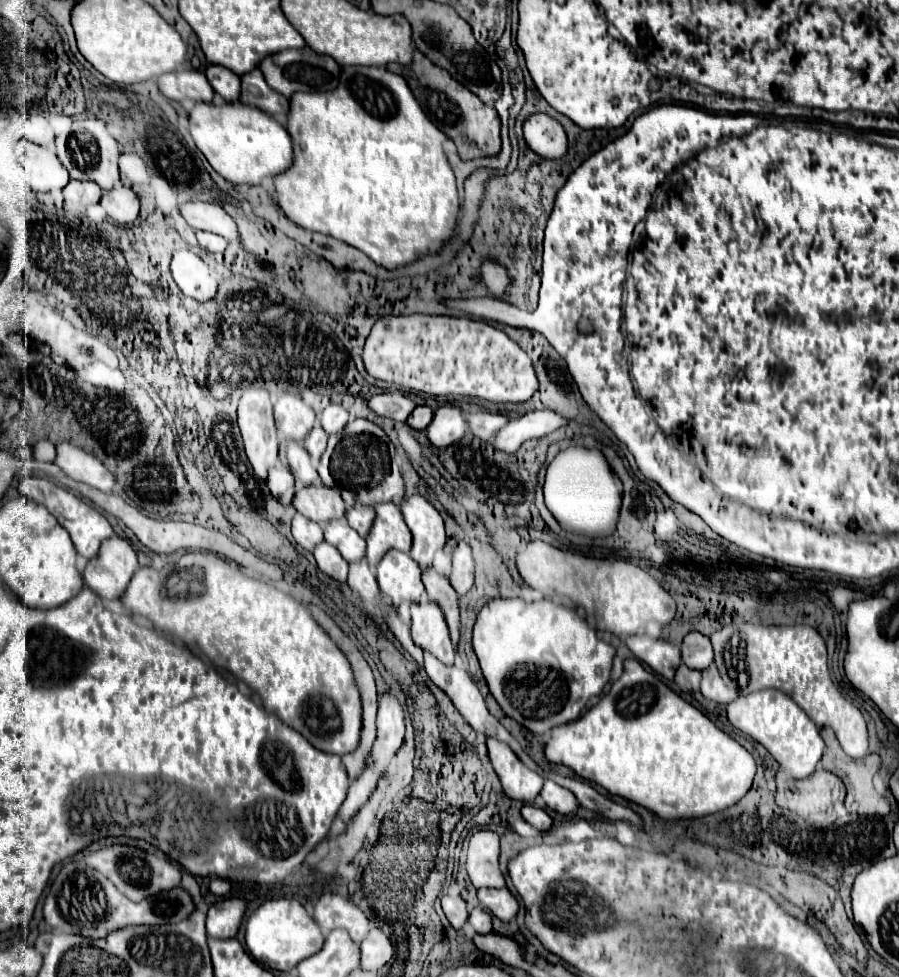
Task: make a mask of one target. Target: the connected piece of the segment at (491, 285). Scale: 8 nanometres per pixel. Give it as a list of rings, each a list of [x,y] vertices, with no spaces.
[[[484,259],[480,265],[480,281],[486,285],[488,293],[496,299],[502,299],[506,295],[506,289],[512,285],[512,279],[506,271],[506,267],[494,259]]]

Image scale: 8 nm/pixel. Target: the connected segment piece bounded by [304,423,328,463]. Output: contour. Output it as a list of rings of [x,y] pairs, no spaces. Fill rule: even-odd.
[[[316,423],[314,429],[310,431],[310,435],[304,439],[304,447],[306,447],[306,451],[310,453],[310,457],[312,457],[314,463],[320,461],[324,449],[326,449],[326,439],[328,439],[328,435],[322,431],[322,427],[320,427],[318,423]]]

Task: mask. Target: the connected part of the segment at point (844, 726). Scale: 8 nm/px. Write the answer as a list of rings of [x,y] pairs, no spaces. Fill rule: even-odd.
[[[726,625],[720,631],[710,635],[712,647],[714,647],[714,663],[728,687],[734,687],[738,695],[748,695],[752,691],[760,689],[778,689],[792,697],[792,701],[818,725],[818,727],[832,727],[836,733],[836,739],[846,755],[852,759],[862,759],[868,753],[868,729],[866,719],[860,713],[858,707],[854,707],[850,701],[842,697],[842,693],[834,687],[830,673],[828,673],[828,655],[826,655],[826,643],[818,635],[816,629],[810,625],[790,625],[790,627],[766,627],[766,625]]]

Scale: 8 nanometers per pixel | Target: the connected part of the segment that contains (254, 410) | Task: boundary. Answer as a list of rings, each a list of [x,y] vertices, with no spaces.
[[[250,385],[242,391],[242,399],[238,405],[238,427],[240,427],[244,449],[254,473],[262,481],[266,481],[270,467],[278,465],[278,439],[276,439],[276,427],[274,427],[274,417],[272,417],[272,403],[266,389]]]

